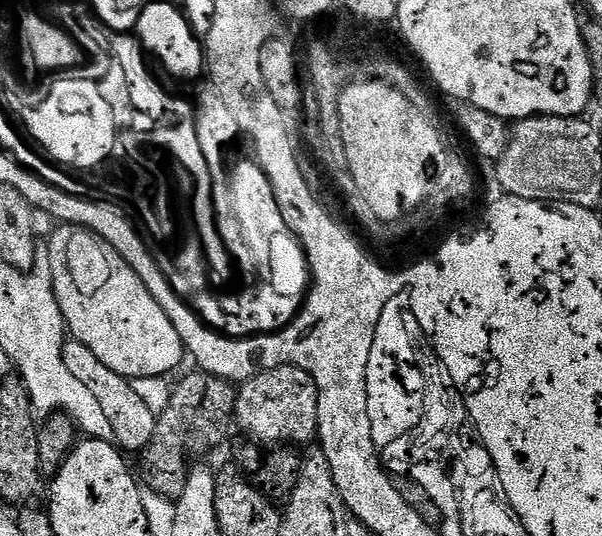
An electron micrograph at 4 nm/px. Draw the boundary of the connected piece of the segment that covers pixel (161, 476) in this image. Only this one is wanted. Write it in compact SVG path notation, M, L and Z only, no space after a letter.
M205 371L191 372L176 386L171 396L168 395L165 408L163 406L158 413L155 434L139 454L139 476L144 487L174 502L186 488L190 472L187 464L189 452L197 456L219 447L233 428L236 417L236 387Z

